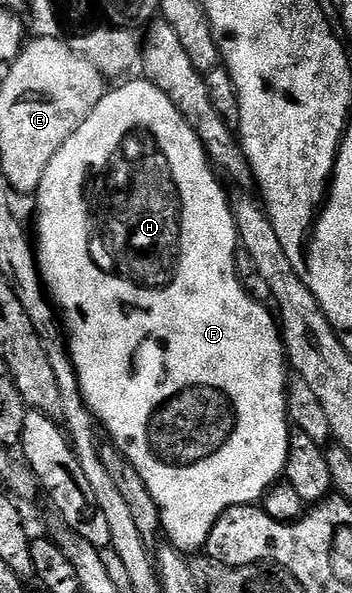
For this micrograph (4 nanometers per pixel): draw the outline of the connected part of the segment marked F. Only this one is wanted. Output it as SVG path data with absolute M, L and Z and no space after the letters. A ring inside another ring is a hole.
M148 80L141 82L129 82L117 84L99 100L99 104L83 120L81 127L73 133L51 156L51 164L43 172L43 180L39 184L35 201L37 201L37 238L35 234L35 249L37 265L43 271L44 285L55 303L56 309L63 315L63 326L67 334L67 345L70 360L73 361L75 372L78 376L79 388L82 396L89 406L94 419L99 423L100 429L110 434L112 445L135 464L139 476L143 476L143 484L147 484L147 492L155 499L155 504L161 510L161 529L164 537L172 545L182 552L189 550L200 551L209 538L209 533L217 517L227 508L232 506L248 506L257 504L268 493L271 486L285 473L287 464L287 448L289 447L289 432L291 423L287 412L287 396L285 388L287 377L287 359L285 357L285 344L281 340L281 327L274 311L268 305L256 302L247 291L241 287L241 278L237 275L237 250L239 254L239 239L237 237L237 225L233 219L233 207L230 195L225 195L221 187L222 179L215 173L209 158L205 154L203 144L195 136L191 124L183 120L179 108L171 104L171 100L155 84ZM144 132L151 136L161 138L157 146L160 157L164 162L173 162L173 174L177 174L177 182L181 182L181 259L179 260L179 276L177 283L165 294L144 294L141 290L132 290L125 287L125 282L113 282L113 278L105 278L101 270L93 270L93 262L89 262L89 254L85 254L85 206L81 206L81 182L94 177L93 166L105 166L109 161L118 157L121 145L125 139Z

